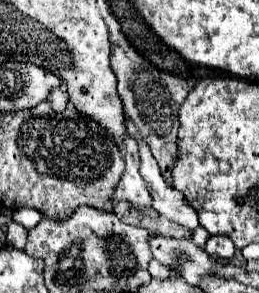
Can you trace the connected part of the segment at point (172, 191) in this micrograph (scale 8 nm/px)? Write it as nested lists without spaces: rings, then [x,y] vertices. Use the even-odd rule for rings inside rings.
[[[127,119],[127,133],[131,137],[135,137],[139,141],[139,153],[141,153],[141,177],[147,183],[147,189],[153,197],[153,209],[161,215],[167,217],[169,221],[175,221],[179,225],[183,225],[189,231],[195,231],[199,227],[199,215],[197,211],[189,205],[189,201],[185,199],[183,191],[177,191],[175,187],[171,187],[171,183],[167,183],[159,171],[157,161],[153,159],[149,147],[143,143],[139,131],[135,129],[135,125],[131,123],[131,119]]]

